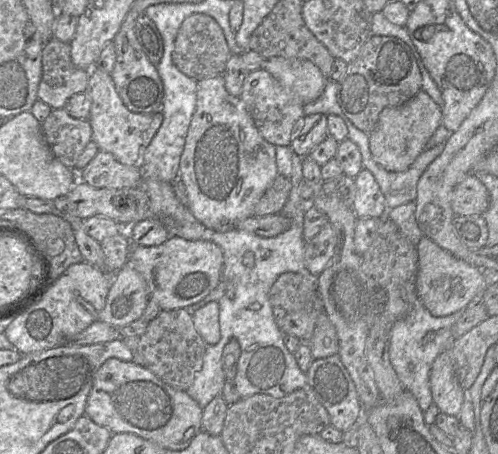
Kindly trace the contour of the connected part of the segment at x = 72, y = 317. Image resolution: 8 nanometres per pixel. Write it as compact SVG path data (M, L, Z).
M86 261L72 264L56 280L49 280L33 302L11 319L4 333L21 354L67 344L73 336L97 320L106 304L111 283L112 276L107 271Z

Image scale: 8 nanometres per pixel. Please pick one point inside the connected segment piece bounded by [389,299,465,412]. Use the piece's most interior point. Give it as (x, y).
(416, 340)

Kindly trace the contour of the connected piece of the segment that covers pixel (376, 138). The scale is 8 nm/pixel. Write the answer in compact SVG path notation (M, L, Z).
M424 91L398 107L382 110L374 129L369 134L369 148L373 160L389 172L402 172L424 151L436 129L442 124L442 110Z

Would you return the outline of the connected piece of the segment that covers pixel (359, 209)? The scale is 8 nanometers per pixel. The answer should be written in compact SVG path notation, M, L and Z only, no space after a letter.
M362 168L354 178L356 193L351 208L358 218L381 218L386 215L385 198L372 173Z

